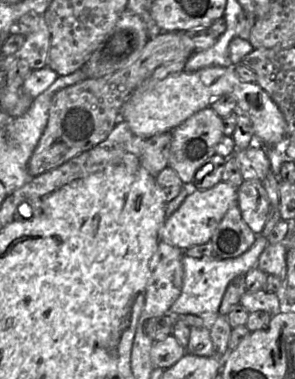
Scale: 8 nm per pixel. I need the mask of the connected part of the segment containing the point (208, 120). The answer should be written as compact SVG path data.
M206 107L171 131L171 147L168 167L172 168L184 184L193 184L195 173L216 154L223 137L223 122L211 107Z

